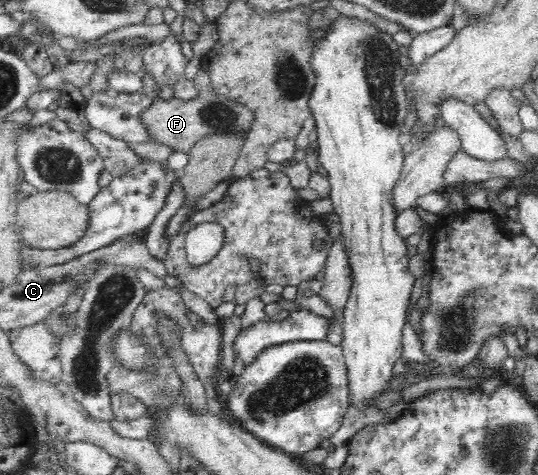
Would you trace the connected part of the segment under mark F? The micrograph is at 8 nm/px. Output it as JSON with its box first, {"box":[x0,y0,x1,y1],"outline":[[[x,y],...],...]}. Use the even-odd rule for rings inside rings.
{"box":[139,69,254,154],"outline":[[[200,69],[194,80],[198,95],[191,101],[172,98],[164,100],[158,97],[154,103],[139,113],[139,120],[147,131],[149,139],[154,143],[162,143],[174,149],[189,154],[193,145],[202,136],[214,132],[229,130],[246,130],[248,133],[254,119],[253,111],[242,103],[236,103],[226,96],[220,96],[212,90],[210,78]]]}

